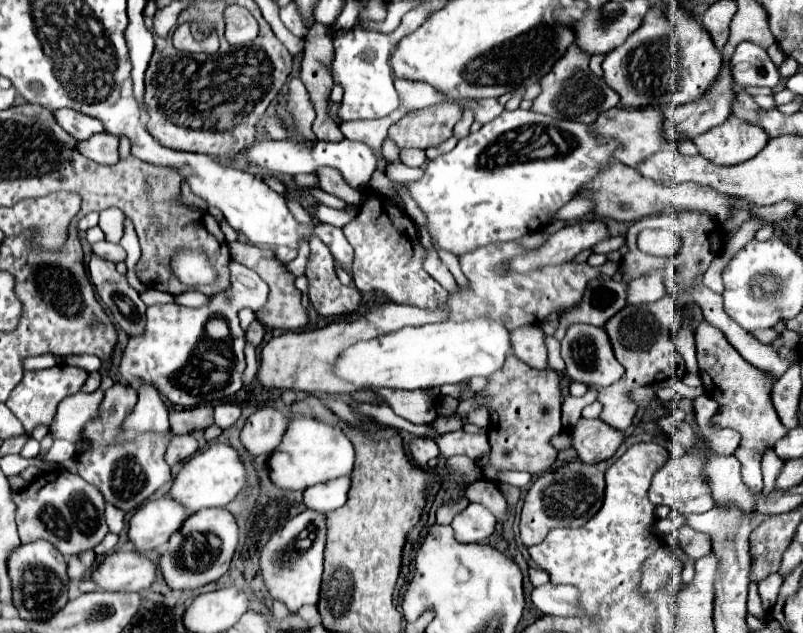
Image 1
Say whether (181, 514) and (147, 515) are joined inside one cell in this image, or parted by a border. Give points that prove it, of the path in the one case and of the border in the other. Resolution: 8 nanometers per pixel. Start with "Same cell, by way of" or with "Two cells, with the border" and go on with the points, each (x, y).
Same cell, by way of (164, 513)

